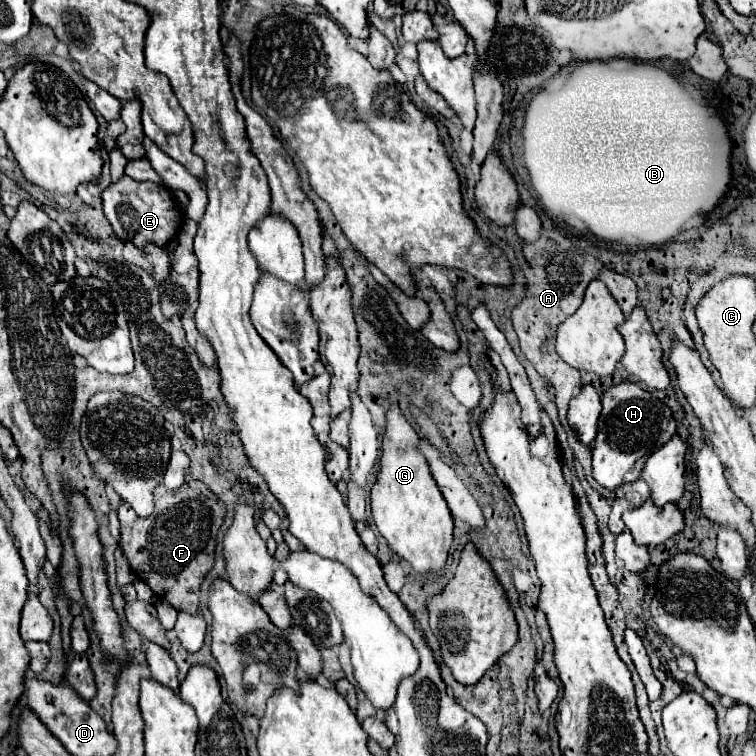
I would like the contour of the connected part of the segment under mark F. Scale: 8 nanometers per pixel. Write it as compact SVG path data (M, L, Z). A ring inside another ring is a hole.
M188 477L180 489L166 489L164 485L158 485L154 489L154 501L156 509L150 517L138 517L126 501L120 503L118 507L120 535L122 535L120 547L128 557L136 577L144 581L156 595L164 597L170 605L174 605L176 611L196 613L200 607L200 585L206 579L208 571L214 567L216 537L226 517L226 505L202 481L192 477Z

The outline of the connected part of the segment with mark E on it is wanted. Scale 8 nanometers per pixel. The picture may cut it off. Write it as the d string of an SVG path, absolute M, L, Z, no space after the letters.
M124 175L120 181L104 189L102 207L116 237L134 243L138 249L146 247L148 243L166 247L180 233L186 221L182 207L174 201L166 185L150 183L150 181L134 181L128 175Z

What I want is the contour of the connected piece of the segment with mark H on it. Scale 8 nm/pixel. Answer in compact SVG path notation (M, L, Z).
M622 381L602 395L602 413L598 419L598 435L592 447L594 479L606 489L638 481L646 459L660 449L676 433L670 407L654 393L644 391L636 383Z

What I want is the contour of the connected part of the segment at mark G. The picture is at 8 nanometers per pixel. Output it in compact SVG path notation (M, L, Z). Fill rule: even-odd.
M394 403L386 411L386 431L382 439L382 457L376 483L372 485L372 515L378 531L390 549L404 557L414 571L440 571L452 545L452 515L430 475L430 467L418 449L420 437Z

